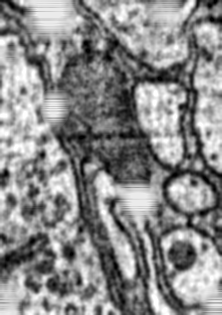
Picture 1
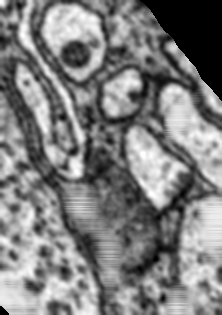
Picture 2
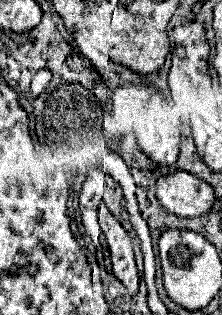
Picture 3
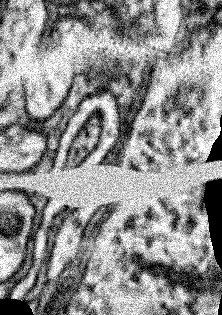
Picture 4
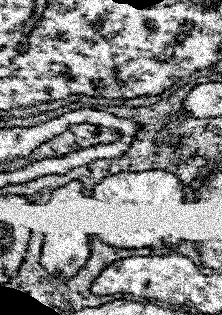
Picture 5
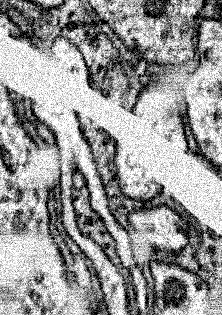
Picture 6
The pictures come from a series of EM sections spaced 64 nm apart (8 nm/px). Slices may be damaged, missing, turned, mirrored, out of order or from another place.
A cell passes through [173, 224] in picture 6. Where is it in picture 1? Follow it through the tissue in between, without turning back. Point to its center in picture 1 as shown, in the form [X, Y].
[189, 193]

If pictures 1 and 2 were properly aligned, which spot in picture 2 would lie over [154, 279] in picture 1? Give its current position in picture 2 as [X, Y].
[38, 58]

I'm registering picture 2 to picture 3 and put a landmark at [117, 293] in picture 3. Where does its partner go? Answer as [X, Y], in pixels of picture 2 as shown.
[4, 67]

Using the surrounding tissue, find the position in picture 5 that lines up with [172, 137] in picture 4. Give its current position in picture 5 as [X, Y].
[140, 49]

